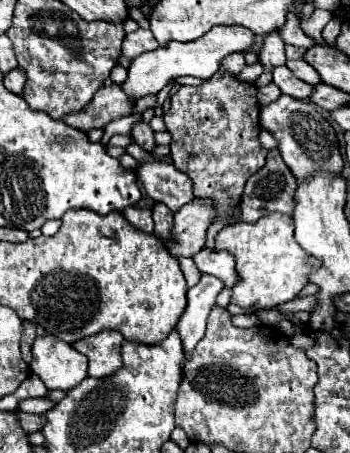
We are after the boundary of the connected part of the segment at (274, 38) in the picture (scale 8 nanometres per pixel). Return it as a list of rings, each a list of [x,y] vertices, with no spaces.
[[[276,30],[266,36],[264,46],[262,46],[262,50],[258,52],[258,60],[260,60],[262,68],[264,68],[264,72],[262,72],[262,75],[260,75],[254,83],[255,86],[259,88],[272,82],[272,68],[274,68],[274,66],[286,64],[284,42],[282,42],[282,38],[280,38],[280,34],[278,34]]]

